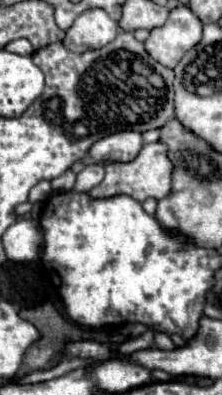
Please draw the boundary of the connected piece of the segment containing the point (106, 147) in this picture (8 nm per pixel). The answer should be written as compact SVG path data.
M125 130L125 132L115 132L111 136L105 136L97 140L89 154L97 162L131 162L137 158L139 150L143 148L143 134Z

